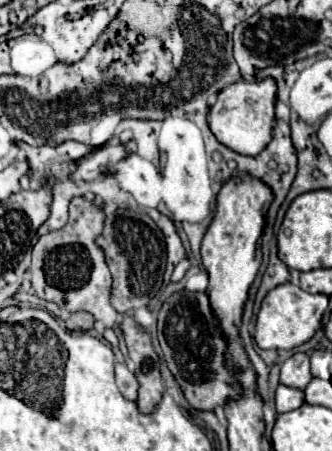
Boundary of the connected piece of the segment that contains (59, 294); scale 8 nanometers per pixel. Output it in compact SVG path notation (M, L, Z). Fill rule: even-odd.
M74 198L70 202L70 220L64 228L44 234L32 250L32 288L38 298L58 304L68 312L90 312L94 320L102 322L106 328L116 324L118 312L110 304L110 286L112 276L104 262L104 252L96 244L98 234L102 232L104 212L96 208L94 202L86 198Z

